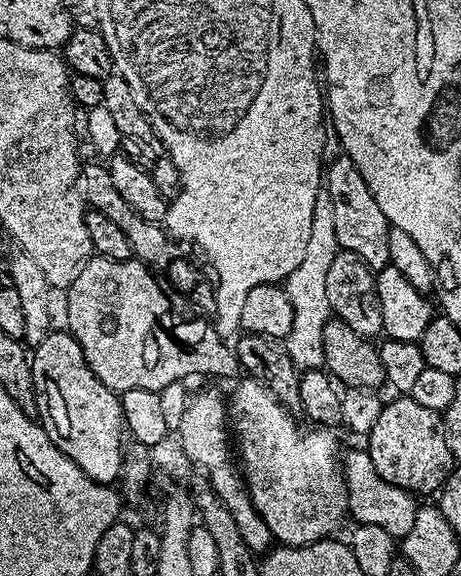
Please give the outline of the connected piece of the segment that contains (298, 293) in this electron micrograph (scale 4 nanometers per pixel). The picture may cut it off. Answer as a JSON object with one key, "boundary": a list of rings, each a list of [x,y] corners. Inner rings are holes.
{"boundary":[[[321,191],[316,194],[310,219],[310,239],[306,239],[306,252],[302,254],[302,263],[298,263],[298,267],[294,267],[292,274],[286,278],[290,307],[294,307],[294,323],[282,344],[300,371],[319,369],[324,363],[322,331],[330,319],[326,299],[326,274],[330,272],[330,263],[334,263],[334,255],[340,250],[338,235],[334,235],[334,210],[330,207],[330,195]]]}

